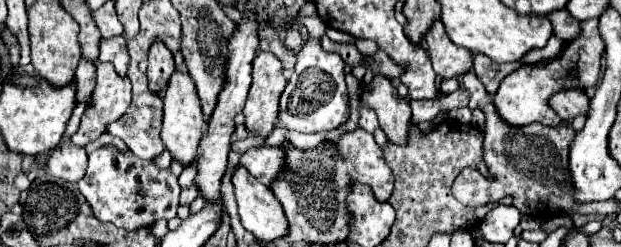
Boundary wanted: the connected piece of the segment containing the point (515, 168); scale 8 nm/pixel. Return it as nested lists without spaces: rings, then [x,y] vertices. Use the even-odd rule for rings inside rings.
[[[468,72],[464,74],[464,88],[470,92],[468,108],[480,108],[486,116],[484,128],[484,162],[488,170],[496,178],[484,178],[476,168],[466,168],[458,174],[452,192],[464,206],[484,206],[490,202],[498,202],[504,196],[512,196],[514,206],[532,218],[544,220],[554,214],[560,214],[572,206],[576,206],[572,194],[572,180],[568,170],[568,146],[576,136],[570,122],[560,122],[558,126],[542,126],[542,124],[528,124],[522,128],[506,126],[492,104],[492,96],[486,96],[484,86],[478,78]]]

